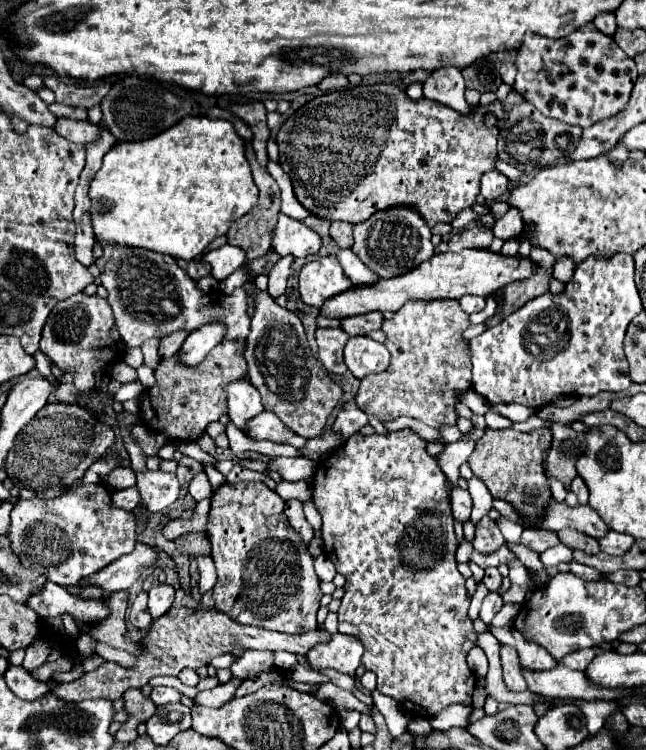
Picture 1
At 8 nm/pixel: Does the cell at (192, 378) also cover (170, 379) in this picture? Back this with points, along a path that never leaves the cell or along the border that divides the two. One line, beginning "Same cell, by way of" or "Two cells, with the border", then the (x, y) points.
Same cell, by way of (181, 375)

